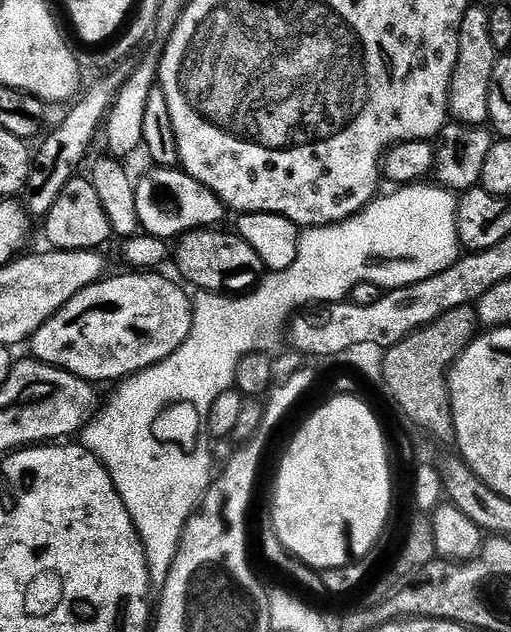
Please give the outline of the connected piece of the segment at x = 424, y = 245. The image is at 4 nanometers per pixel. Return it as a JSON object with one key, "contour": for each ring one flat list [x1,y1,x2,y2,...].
{"contour":[[419,182,414,186,400,187,392,196,380,195,339,224,306,229,299,237,299,249,294,262,283,272,264,275,254,288,242,294,200,291,193,300,191,329,185,342,177,346,169,358,126,377,116,387,120,388,108,398,107,405,86,421,81,432,81,443,88,452,94,452,100,462,107,465,115,489,121,494,147,552,152,585,162,586,167,580,179,553,179,543,187,520,198,509,200,500,212,484,211,452,206,442,199,440,199,428,201,432,201,421,206,419,217,398,221,398,223,392,232,391,238,363,247,355,273,353,274,348,285,340,289,321,308,306,346,301,359,283,373,283,382,290,404,288,407,284,416,284,429,278,437,271,435,228,452,227,457,200,442,186,425,188,423,185]]}

